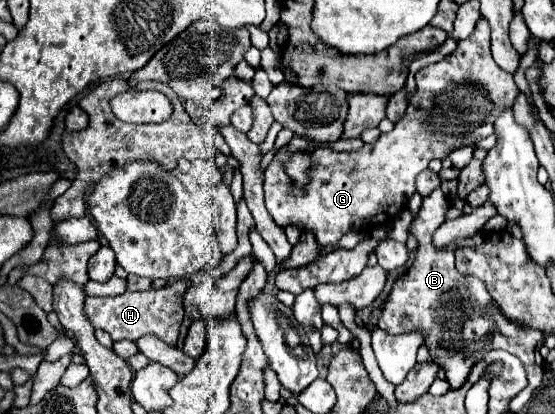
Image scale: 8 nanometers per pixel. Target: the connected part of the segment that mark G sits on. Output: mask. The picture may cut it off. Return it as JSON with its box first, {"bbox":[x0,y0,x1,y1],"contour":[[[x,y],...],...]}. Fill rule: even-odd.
{"bbox":[265,20,519,246],"contour":[[[479,20],[475,26],[475,32],[457,44],[457,48],[451,52],[449,58],[443,58],[437,64],[425,66],[415,74],[417,92],[413,94],[409,108],[405,116],[395,124],[395,128],[387,134],[381,134],[377,142],[363,144],[359,152],[333,152],[329,148],[313,150],[313,168],[311,168],[311,182],[303,192],[291,194],[291,180],[283,172],[283,160],[279,158],[291,158],[287,148],[277,150],[275,160],[265,170],[265,204],[269,214],[279,226],[285,224],[299,224],[305,230],[313,230],[321,246],[335,246],[347,232],[363,232],[369,230],[375,222],[375,226],[389,224],[395,220],[395,216],[407,206],[409,198],[415,194],[415,176],[427,168],[427,164],[433,158],[447,158],[455,148],[463,148],[469,144],[475,144],[489,134],[493,134],[493,124],[499,118],[499,114],[513,106],[515,96],[519,94],[517,84],[513,82],[513,76],[507,76],[495,60],[491,58],[491,36],[489,36],[489,24],[487,20]]]}

